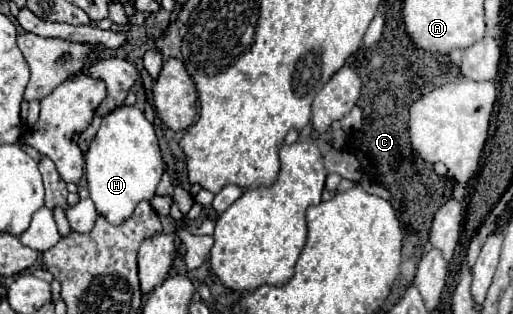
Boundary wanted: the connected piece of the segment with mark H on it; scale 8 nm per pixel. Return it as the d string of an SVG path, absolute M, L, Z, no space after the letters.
M122 105L104 117L94 141L86 151L86 185L98 215L112 225L124 223L140 201L156 195L162 171L164 161L154 127L138 107Z

